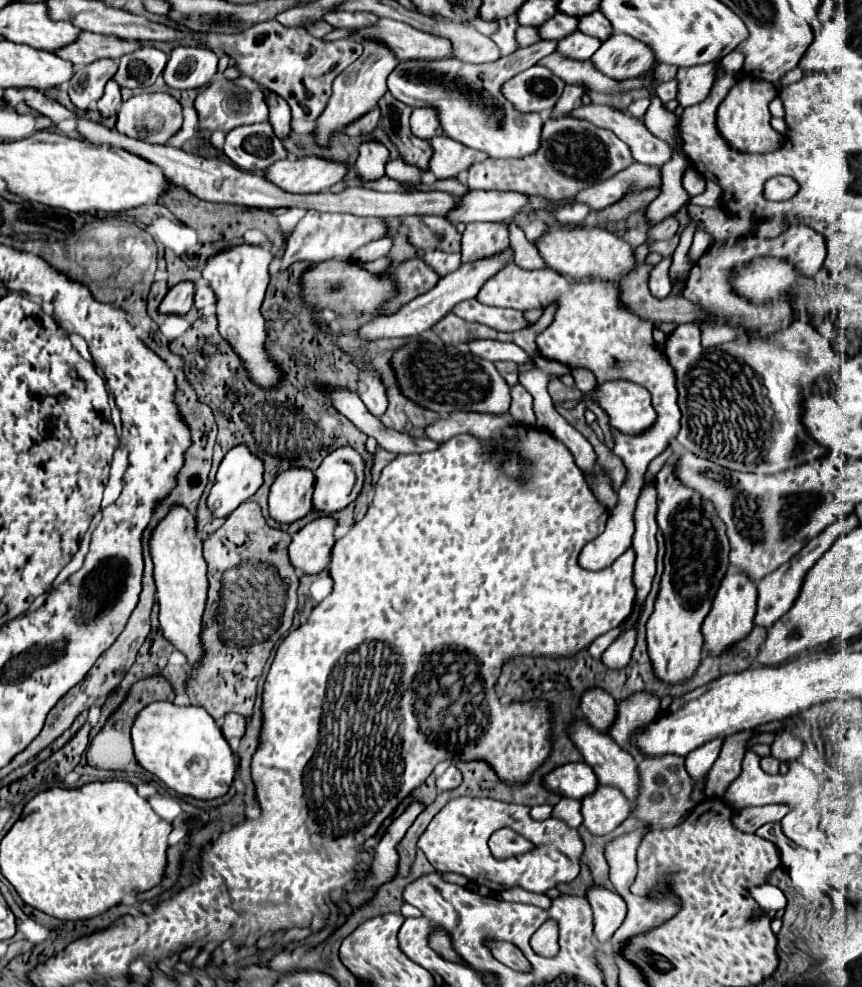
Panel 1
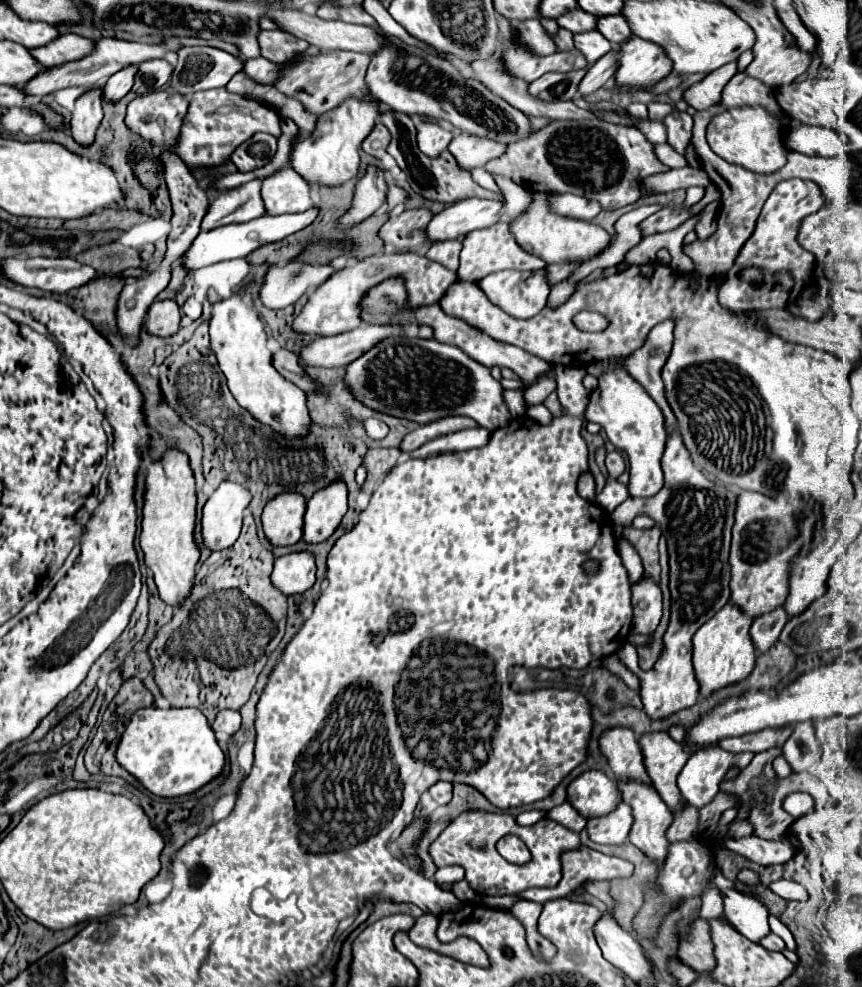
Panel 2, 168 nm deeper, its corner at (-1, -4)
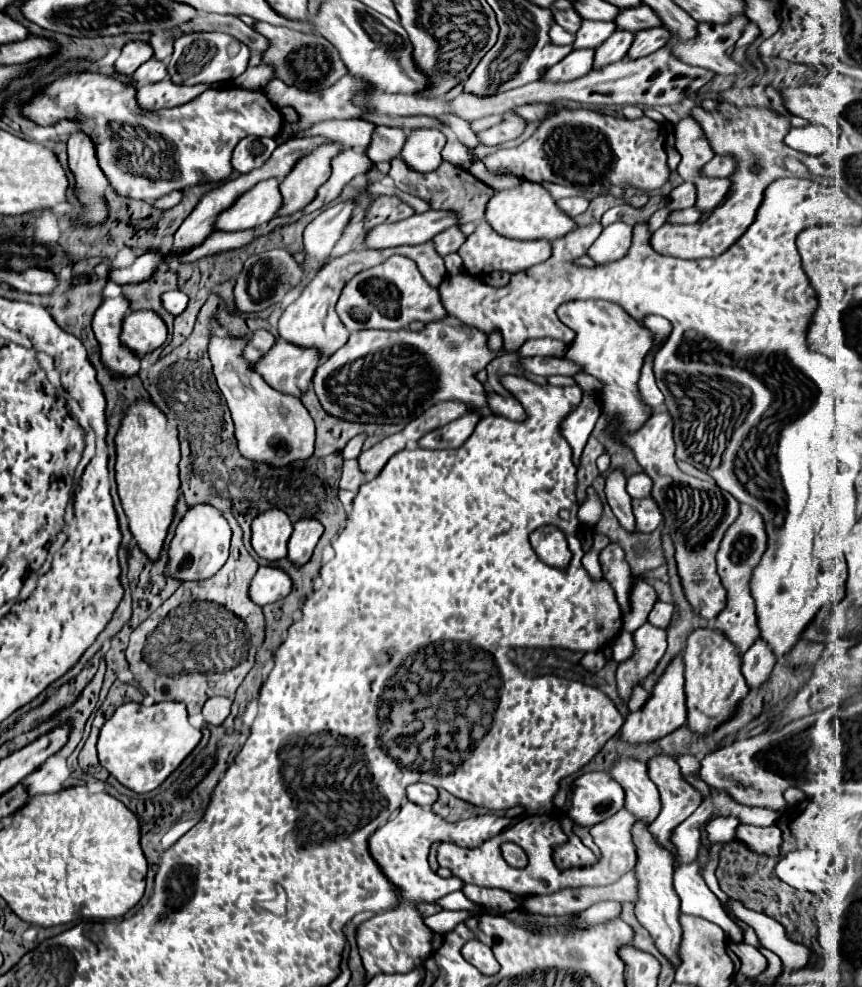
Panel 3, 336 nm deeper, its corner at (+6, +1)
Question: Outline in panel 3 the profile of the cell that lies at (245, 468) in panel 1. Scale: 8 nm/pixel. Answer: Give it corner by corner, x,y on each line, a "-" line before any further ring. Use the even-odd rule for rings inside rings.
195,505
191,507
181,523
175,529
175,537
167,549
167,569
165,575
175,581
203,581
215,575
229,557
229,541
231,529
223,519
221,511
211,505

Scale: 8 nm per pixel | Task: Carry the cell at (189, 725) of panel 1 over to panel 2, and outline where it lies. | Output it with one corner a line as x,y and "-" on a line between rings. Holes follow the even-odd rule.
142,708
132,714
120,738
118,762
152,794
176,798
192,794
220,776
224,770
224,752
198,708

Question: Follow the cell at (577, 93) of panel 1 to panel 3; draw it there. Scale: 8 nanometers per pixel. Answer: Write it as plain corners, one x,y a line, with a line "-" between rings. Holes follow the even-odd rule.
615,31
615,35
611,35
611,39
607,39
607,43
603,43
603,47
597,47
593,67
599,69
599,67
605,67
609,63
623,59
627,55
631,43
633,43
631,31

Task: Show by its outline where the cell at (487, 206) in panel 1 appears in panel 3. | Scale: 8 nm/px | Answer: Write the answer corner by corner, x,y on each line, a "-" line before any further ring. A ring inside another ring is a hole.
433,211
411,215
399,223
383,223
371,233
365,233
367,249
387,249
399,245
421,245
433,239
437,233
457,225
457,215
451,211

